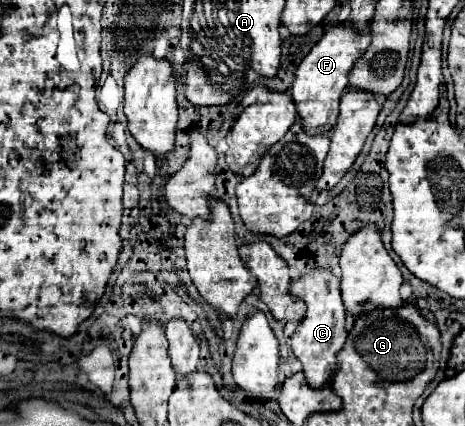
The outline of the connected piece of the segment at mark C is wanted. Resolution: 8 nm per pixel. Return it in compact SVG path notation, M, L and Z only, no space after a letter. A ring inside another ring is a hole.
M313 267L307 275L293 279L289 289L293 295L303 299L307 305L305 317L291 337L291 349L299 357L299 361L303 363L307 383L311 387L321 387L331 381L331 377L337 369L337 353L343 347L345 337L347 337L347 329L345 329L347 313L345 313L345 307L341 301L339 279L327 269Z

